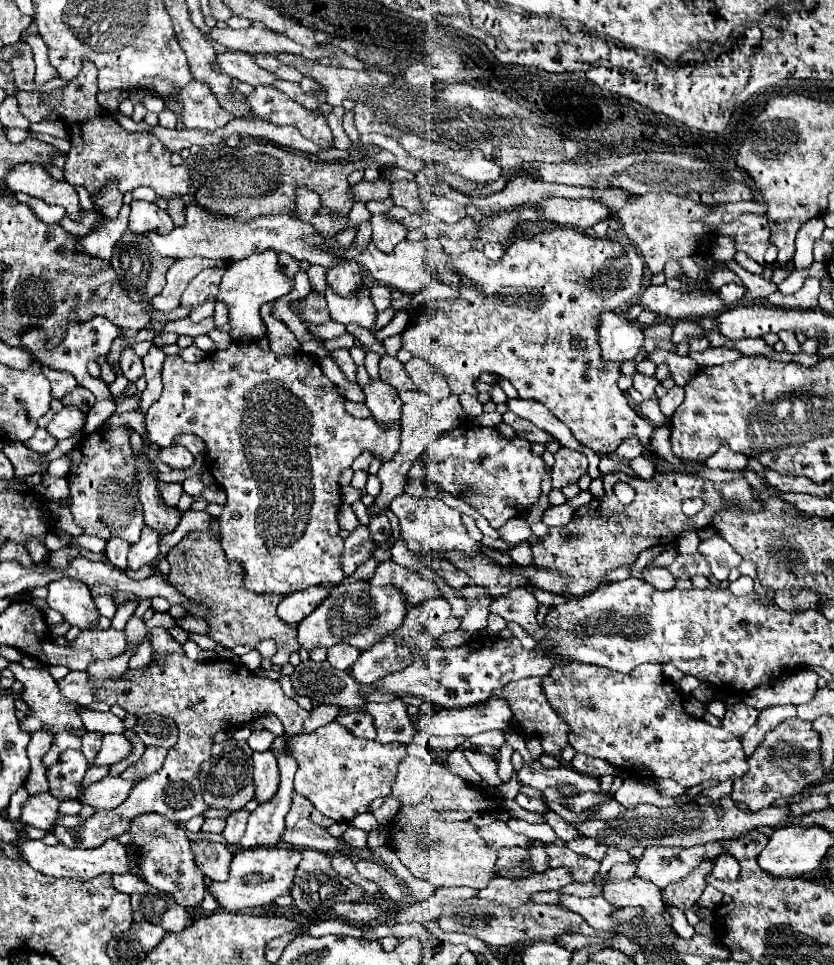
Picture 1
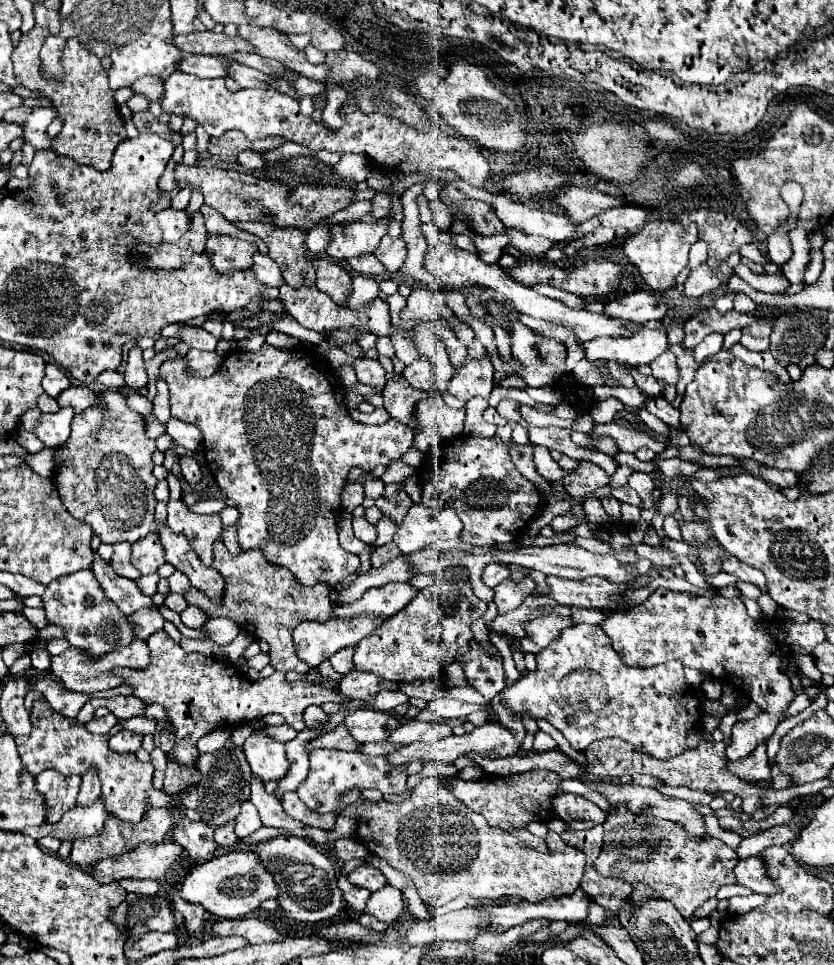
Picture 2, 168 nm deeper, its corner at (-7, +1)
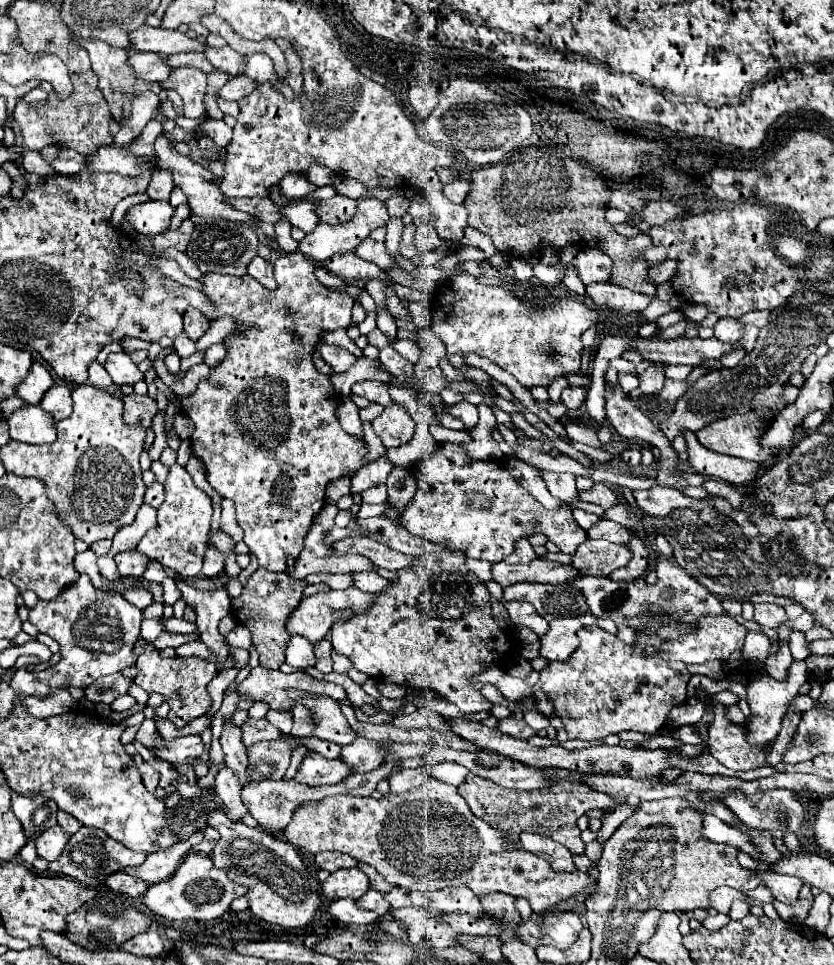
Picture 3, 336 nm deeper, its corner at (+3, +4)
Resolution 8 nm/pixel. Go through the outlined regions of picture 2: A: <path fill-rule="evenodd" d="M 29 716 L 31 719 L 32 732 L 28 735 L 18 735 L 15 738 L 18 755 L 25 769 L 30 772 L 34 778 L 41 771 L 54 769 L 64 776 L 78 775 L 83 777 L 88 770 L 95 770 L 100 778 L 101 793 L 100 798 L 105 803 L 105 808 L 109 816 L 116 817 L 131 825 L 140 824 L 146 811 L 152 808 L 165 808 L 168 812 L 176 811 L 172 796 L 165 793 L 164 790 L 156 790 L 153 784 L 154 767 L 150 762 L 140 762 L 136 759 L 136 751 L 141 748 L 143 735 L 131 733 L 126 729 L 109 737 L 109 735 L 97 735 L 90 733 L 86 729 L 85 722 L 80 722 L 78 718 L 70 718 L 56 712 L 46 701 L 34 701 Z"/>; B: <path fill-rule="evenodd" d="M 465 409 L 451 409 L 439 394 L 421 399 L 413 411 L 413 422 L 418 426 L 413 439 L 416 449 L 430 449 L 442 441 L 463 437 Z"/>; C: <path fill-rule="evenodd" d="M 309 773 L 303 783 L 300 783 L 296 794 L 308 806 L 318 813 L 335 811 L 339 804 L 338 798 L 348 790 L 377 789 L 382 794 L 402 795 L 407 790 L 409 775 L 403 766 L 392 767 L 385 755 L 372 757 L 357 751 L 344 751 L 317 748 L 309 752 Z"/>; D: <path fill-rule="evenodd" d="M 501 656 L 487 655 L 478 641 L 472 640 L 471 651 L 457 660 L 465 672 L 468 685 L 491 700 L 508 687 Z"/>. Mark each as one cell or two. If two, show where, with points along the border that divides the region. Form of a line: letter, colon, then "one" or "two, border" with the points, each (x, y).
A: two, border (109, 737), (108, 745), (114, 750), (134, 753)
B: one
C: one
D: one

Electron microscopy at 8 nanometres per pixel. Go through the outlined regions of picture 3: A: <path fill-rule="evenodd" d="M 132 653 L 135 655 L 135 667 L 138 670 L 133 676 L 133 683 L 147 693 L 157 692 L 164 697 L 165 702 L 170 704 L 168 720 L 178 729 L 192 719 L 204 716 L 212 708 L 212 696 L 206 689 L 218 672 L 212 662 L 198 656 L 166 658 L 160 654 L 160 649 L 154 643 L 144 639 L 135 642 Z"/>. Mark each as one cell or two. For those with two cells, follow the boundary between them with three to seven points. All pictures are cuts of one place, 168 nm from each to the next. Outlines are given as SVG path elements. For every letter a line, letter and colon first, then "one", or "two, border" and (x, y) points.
A: one

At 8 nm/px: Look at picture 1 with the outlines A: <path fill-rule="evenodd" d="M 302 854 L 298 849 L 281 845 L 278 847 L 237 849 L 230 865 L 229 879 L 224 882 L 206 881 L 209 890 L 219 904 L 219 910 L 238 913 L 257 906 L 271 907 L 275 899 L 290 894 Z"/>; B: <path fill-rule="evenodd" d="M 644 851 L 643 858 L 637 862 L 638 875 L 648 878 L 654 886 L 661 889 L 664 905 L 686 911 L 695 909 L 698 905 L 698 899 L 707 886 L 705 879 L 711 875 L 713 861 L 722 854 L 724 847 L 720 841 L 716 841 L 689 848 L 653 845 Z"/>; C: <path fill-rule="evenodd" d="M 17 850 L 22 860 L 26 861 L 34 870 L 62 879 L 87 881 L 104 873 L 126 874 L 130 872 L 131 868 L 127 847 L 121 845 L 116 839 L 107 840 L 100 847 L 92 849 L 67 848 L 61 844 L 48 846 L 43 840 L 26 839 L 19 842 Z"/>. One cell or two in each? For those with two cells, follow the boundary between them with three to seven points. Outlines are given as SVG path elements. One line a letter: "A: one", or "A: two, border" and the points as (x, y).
A: one
B: two, border (712, 861), (702, 860), (687, 875), (670, 882), (661, 889)
C: one

